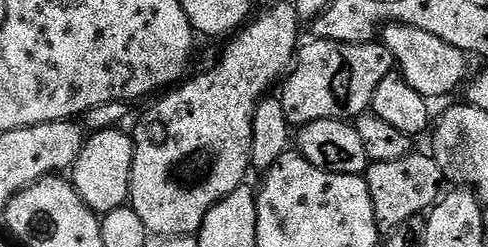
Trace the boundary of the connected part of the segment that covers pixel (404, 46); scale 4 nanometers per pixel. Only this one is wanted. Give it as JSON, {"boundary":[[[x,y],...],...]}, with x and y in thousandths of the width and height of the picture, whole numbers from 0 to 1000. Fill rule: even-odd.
{"boundary":[[[797,97],[783,126],[783,166],[787,190],[803,219],[818,296],[826,300],[828,320],[840,340],[840,356],[848,356],[848,372],[857,372],[873,401],[891,405],[930,377],[943,344],[943,360],[953,344],[961,312],[961,223],[914,178],[914,162],[898,162],[898,146],[881,146],[881,130]]]}

